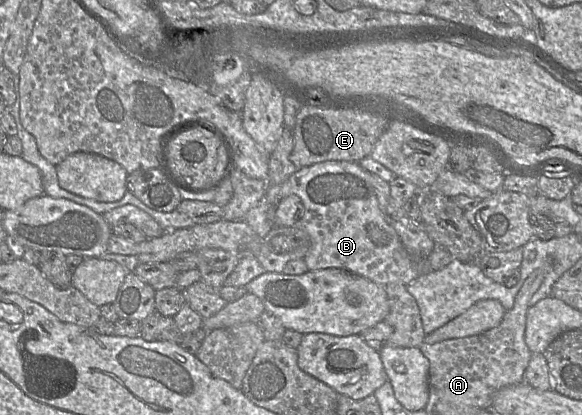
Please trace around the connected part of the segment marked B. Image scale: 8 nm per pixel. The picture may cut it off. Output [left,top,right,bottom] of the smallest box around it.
[242,161,421,285]

